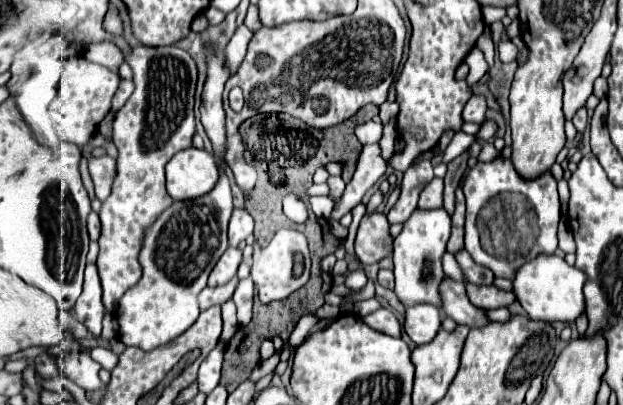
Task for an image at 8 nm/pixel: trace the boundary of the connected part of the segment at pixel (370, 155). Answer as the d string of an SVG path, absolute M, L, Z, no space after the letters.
M377 143L363 147L363 151L357 159L353 179L347 183L341 199L335 203L331 219L341 219L345 213L349 213L355 205L361 203L365 192L375 185L375 181L383 177L387 163L383 159L377 159L377 155L379 155L377 149L379 149Z

